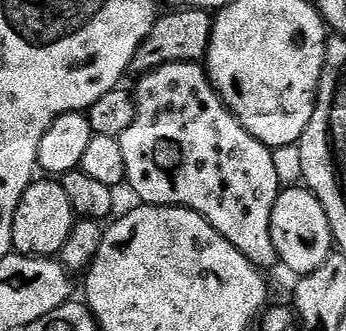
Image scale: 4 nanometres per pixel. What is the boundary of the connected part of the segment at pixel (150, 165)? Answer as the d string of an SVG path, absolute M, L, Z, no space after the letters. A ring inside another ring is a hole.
M171 62L139 75L137 82L140 83L134 89L134 122L119 137L122 157L126 159L127 189L132 189L141 203L150 206L184 206L198 212L255 266L277 265L270 220L282 187L270 147L242 128L208 81L208 71L200 62Z

